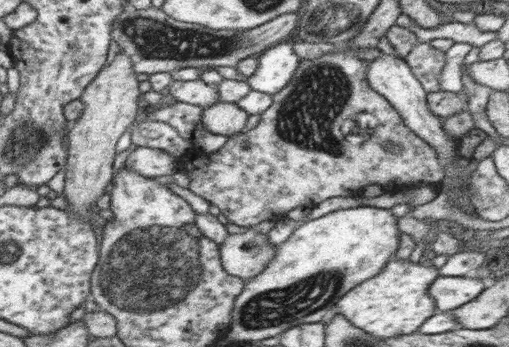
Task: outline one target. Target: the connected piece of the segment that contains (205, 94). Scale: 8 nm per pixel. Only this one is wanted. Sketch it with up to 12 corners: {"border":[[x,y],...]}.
{"border":[[174,80],[168,87],[178,102],[204,107],[219,98],[216,85]]}

